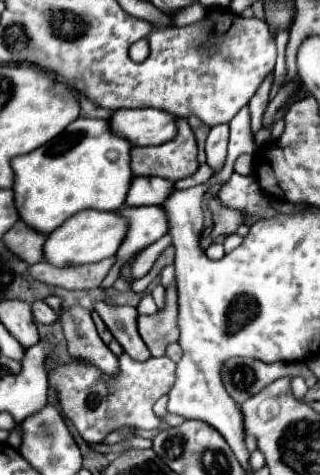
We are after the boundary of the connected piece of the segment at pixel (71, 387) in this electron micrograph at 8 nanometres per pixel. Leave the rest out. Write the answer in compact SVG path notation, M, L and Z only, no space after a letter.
M128 354L120 358L120 374L116 378L106 378L96 366L88 366L84 362L72 364L56 364L48 384L58 390L58 398L64 410L64 416L72 420L80 436L90 442L102 442L102 438L120 426L138 426L144 430L154 430L160 426L160 418L154 414L154 402L168 394L176 380L176 364L168 356L148 358L138 362Z

